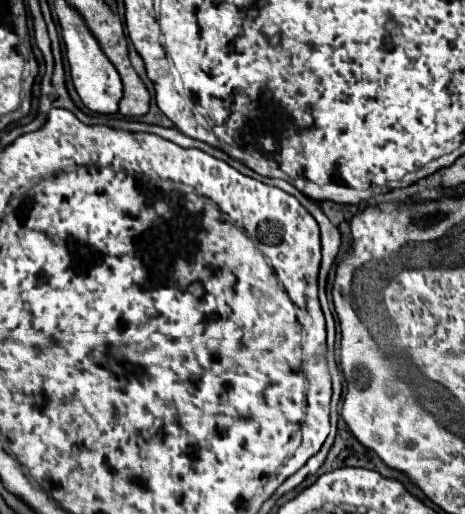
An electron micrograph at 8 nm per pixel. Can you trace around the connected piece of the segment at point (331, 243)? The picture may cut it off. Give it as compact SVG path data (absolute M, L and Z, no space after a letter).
M262 177L264 183L272 183L278 185L282 191L286 191L288 195L296 197L310 213L312 217L318 221L320 225L320 233L322 233L322 265L320 265L320 293L326 293L326 277L330 273L330 267L334 263L334 259L338 257L340 245L342 245L342 235L340 229L336 225L332 225L332 221L324 215L324 211L320 209L320 205L316 201L312 201L310 197L306 197L304 193L300 193L294 185L290 185L288 181L282 179L270 179L270 177Z

